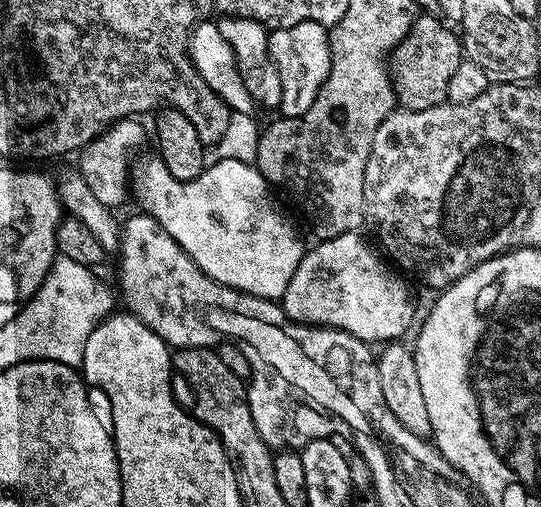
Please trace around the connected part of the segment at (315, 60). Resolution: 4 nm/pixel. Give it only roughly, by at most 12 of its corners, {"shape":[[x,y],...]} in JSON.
{"shape":[[276,27],[280,117],[303,116],[331,72],[329,30]]}

